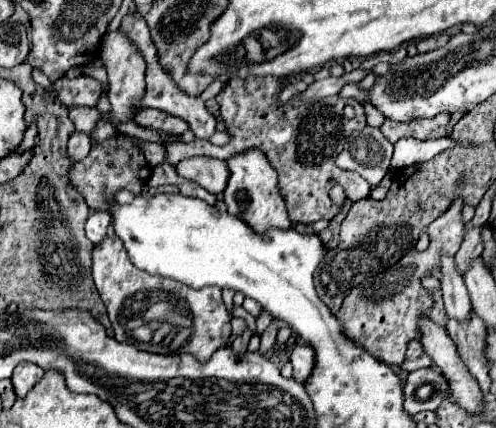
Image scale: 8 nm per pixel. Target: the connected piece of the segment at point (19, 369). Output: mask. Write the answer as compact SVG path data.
M19 363L15 367L15 371L13 371L13 377L11 377L17 397L25 397L41 377L43 377L43 369L39 365L35 365L35 363Z

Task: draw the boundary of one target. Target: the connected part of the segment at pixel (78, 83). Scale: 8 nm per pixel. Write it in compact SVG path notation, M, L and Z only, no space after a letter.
M61 77L59 81L53 83L53 89L47 93L51 97L59 99L61 103L65 103L67 107L69 105L95 107L99 97L107 91L109 91L109 85L101 85L99 81L95 81L91 77L75 77L75 79Z

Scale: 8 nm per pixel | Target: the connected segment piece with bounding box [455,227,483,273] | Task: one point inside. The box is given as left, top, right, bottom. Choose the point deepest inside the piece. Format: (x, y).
(472, 246)

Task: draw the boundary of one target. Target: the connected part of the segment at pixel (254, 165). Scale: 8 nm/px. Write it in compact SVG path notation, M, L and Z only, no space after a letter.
M251 149L243 155L231 157L227 161L231 177L225 189L225 203L229 207L229 213L243 219L255 233L265 233L265 229L289 229L291 221L287 219L285 203L277 191L277 173L269 165L267 157L259 149Z

